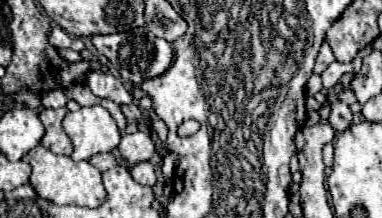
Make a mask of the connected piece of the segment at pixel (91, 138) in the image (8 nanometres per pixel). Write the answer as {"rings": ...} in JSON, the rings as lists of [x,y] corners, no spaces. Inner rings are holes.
{"rings":[[[100,104],[68,112],[62,126],[74,144],[74,160],[88,160],[94,154],[112,152],[120,144],[116,120]]]}

